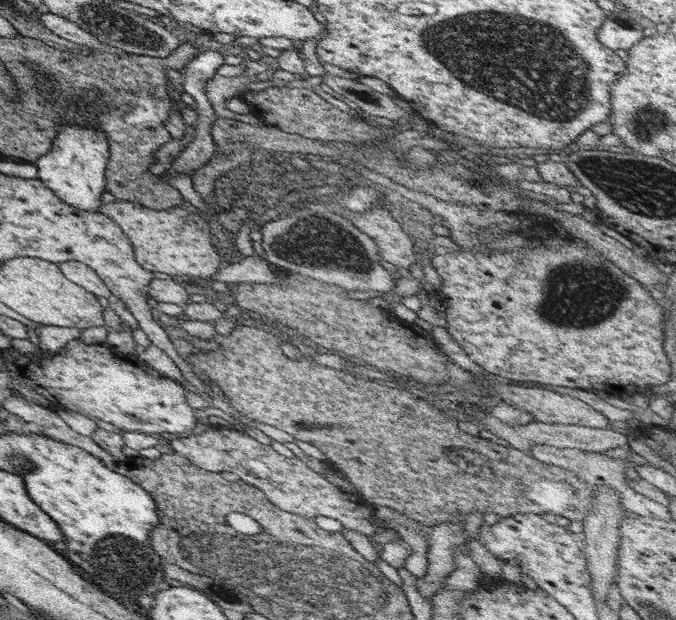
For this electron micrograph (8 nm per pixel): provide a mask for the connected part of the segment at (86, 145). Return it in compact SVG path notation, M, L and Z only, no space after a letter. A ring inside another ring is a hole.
M60 122L60 130L52 142L52 150L36 162L37 178L66 204L86 212L100 212L108 195L106 169L111 155L110 142L104 136L102 132L90 130L86 126L82 128L78 124Z

